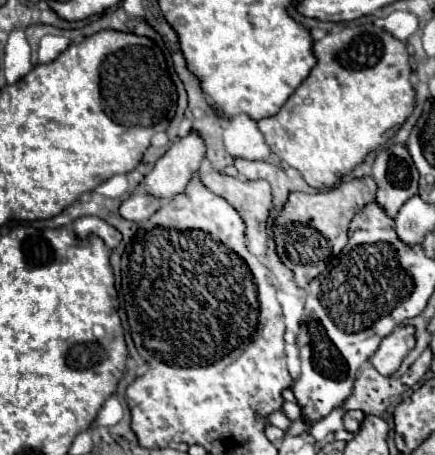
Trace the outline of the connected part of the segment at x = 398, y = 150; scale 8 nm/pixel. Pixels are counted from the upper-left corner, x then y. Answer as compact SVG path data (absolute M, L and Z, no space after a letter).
M403 144L379 150L373 164L373 178L377 182L377 204L389 218L395 218L399 208L417 194L419 172Z

